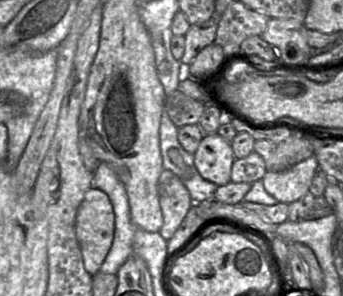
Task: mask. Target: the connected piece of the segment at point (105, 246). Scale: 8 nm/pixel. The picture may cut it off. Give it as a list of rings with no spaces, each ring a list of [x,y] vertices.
[[[89,188],[76,215],[75,232],[84,267],[90,275],[100,271],[111,248],[114,231],[115,214],[108,195],[98,188]]]

